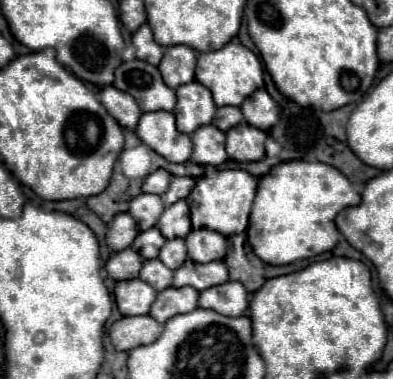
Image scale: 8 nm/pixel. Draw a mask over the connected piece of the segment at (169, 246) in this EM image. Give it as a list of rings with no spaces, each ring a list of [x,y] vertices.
[[[171,239],[171,241],[165,241],[161,253],[159,253],[159,259],[169,267],[169,269],[179,269],[179,265],[185,263],[187,259],[187,247],[185,247],[185,241],[183,239]]]

